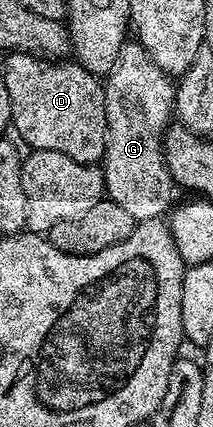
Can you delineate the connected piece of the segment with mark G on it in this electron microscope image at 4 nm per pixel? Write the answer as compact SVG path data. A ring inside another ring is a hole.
M128 42L120 51L116 67L108 73L103 85L108 141L104 151L102 171L107 199L118 202L118 206L123 206L138 222L159 220L165 215L163 212L171 206L172 191L174 191L172 176L168 173L167 162L164 161L162 137L174 116L176 84L173 77L163 72L154 62L154 58L146 54L146 50L140 43Z

